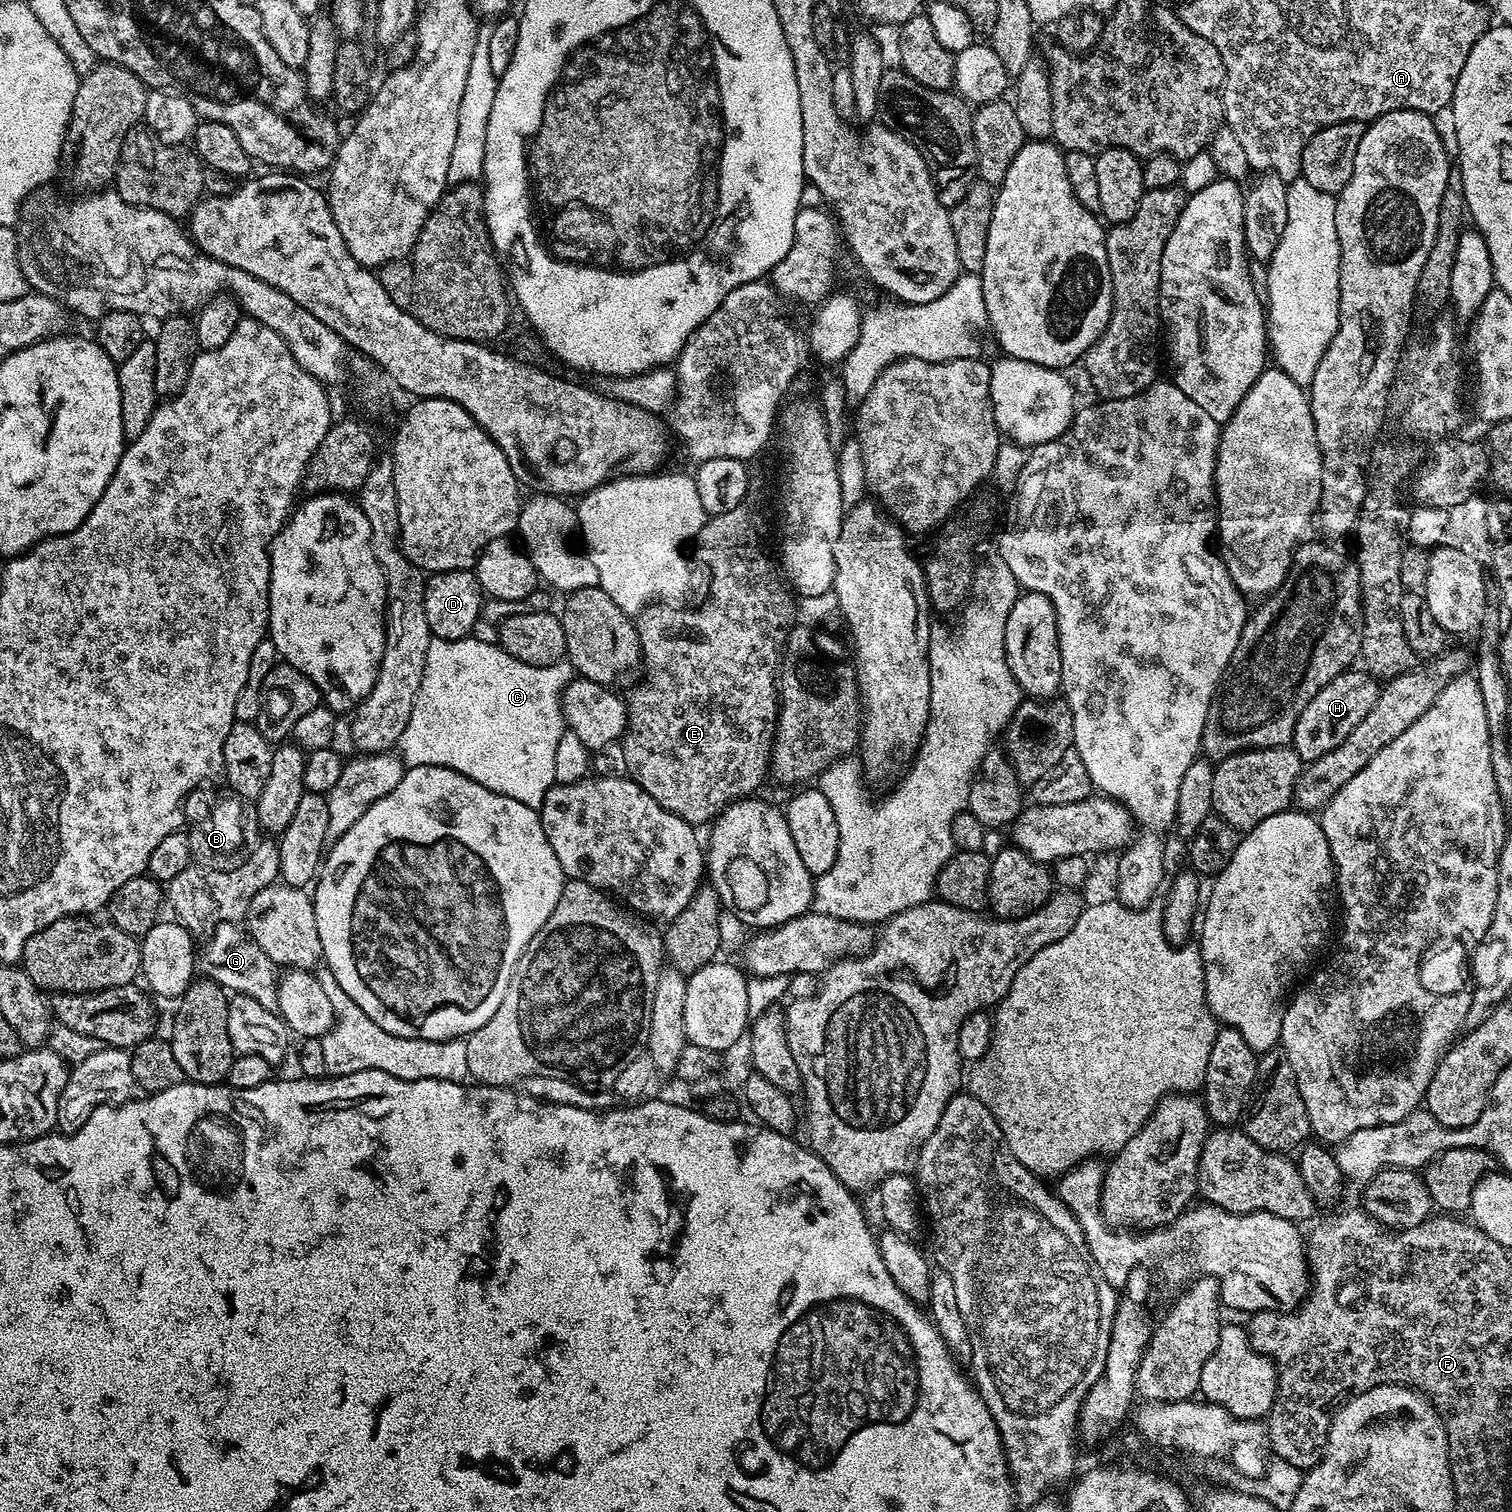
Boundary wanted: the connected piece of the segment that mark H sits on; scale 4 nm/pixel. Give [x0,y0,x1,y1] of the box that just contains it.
[1290,670,1381,761]

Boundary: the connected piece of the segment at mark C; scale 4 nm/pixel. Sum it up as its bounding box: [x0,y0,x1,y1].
[398,638,574,810]

